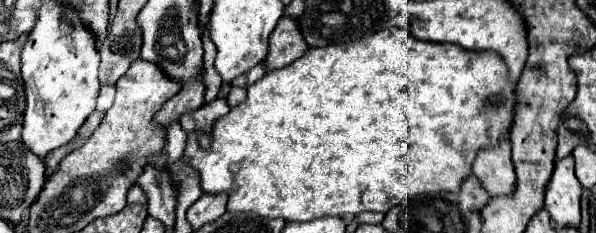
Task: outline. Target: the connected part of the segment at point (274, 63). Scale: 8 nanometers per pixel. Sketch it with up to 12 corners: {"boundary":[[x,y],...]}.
{"boundary":[[281,19],[269,39],[267,71],[307,51],[295,19]]}

